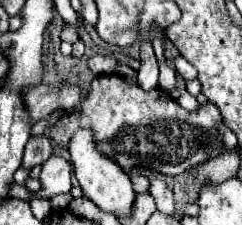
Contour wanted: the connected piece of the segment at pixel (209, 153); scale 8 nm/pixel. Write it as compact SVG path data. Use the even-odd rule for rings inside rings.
M110 74L98 76L92 82L84 104L80 104L80 108L72 114L64 114L52 126L50 136L54 142L68 146L74 130L90 128L96 134L98 150L114 158L126 172L130 172L130 166L144 166L166 176L178 176L222 152L220 124L222 116L210 102L202 104L194 112L188 112L162 88L146 92L118 74Z

